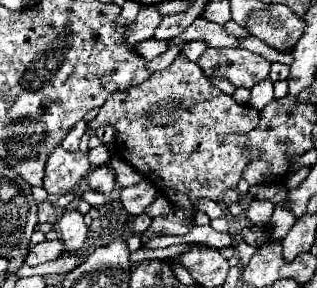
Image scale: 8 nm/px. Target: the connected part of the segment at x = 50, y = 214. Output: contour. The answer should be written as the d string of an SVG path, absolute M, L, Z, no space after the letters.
M41 202L39 204L39 222L57 222L57 220L59 220L59 214L55 206L49 202Z

